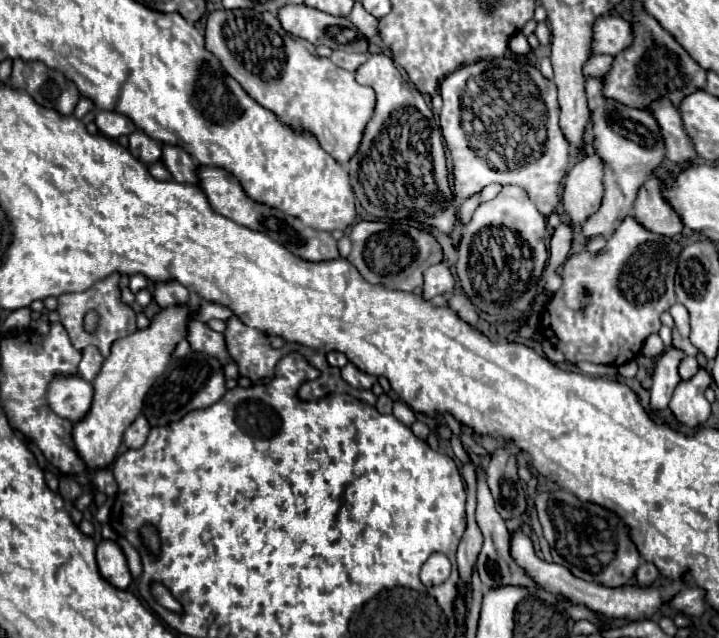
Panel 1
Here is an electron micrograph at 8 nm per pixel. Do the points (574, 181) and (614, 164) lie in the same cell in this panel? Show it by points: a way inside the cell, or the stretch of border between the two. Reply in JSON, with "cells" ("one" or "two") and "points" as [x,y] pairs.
{"cells":"two","points":[[582,226],[587,221],[587,218],[592,216],[601,207],[605,191],[604,162],[595,148],[593,121],[592,117],[590,117]]}

